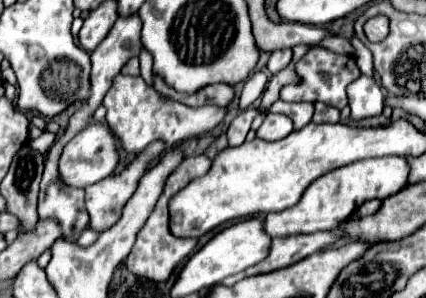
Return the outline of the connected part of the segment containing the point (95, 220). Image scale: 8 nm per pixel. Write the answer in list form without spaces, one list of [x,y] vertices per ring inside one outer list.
[[[154,141],[152,145],[148,145],[148,149],[144,153],[140,153],[120,175],[112,175],[112,177],[106,177],[90,187],[86,187],[86,209],[90,213],[90,229],[102,233],[104,229],[108,229],[110,225],[114,225],[118,219],[120,219],[120,213],[122,213],[122,207],[126,205],[126,201],[134,195],[136,187],[138,187],[138,181],[140,177],[144,175],[148,163],[158,157],[162,151],[166,149],[166,145],[162,141]]]

